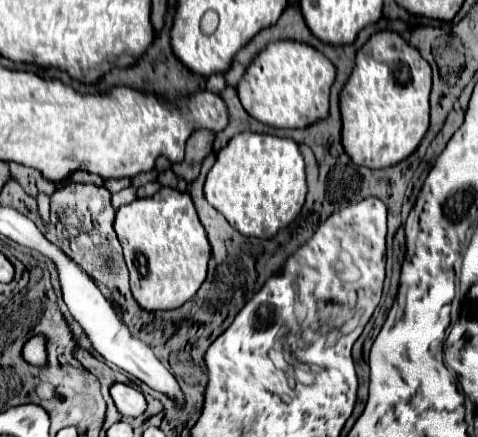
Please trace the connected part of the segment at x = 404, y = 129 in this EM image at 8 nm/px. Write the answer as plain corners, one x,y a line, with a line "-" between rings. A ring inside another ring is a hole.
395,31
373,33
357,51
355,67
341,89
341,141
345,153
363,167
383,169
409,157
429,129
429,63

